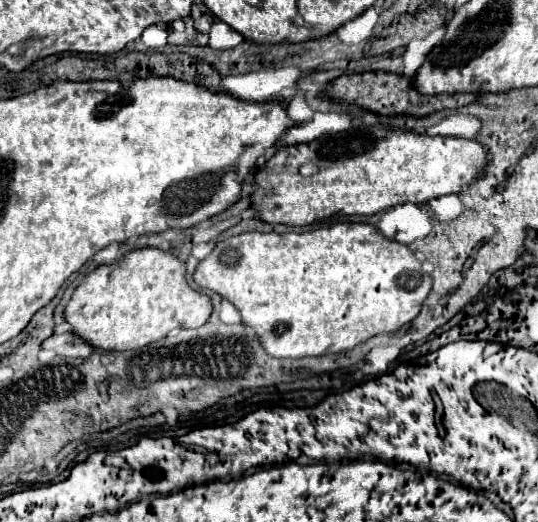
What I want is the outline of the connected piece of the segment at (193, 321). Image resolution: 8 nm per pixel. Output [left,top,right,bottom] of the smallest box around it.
[63,247,213,351]

